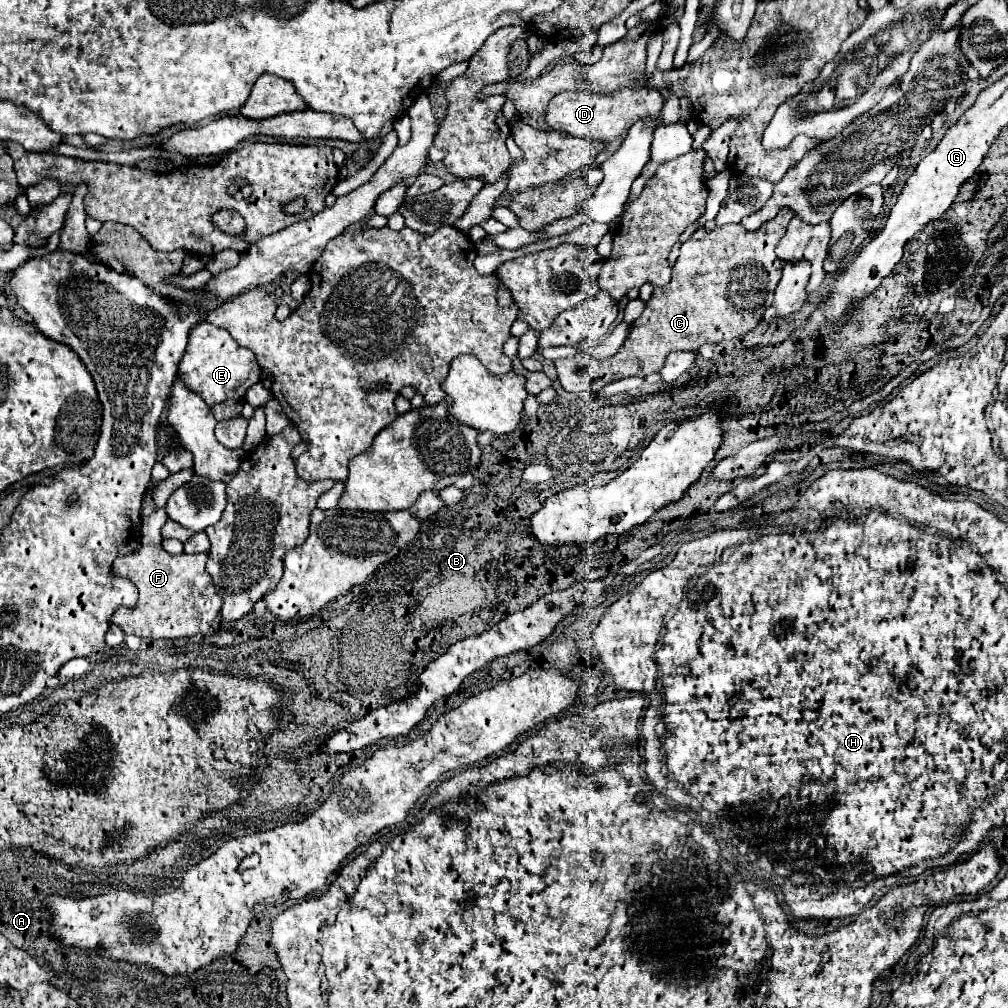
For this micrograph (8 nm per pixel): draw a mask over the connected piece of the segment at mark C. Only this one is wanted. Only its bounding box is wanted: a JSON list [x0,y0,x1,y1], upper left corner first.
[554,208,794,392]

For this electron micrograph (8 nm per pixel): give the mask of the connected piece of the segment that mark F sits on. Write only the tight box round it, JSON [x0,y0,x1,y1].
[112,546,223,638]

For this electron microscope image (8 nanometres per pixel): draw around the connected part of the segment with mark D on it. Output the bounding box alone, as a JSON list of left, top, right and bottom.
[546,88,662,146]

